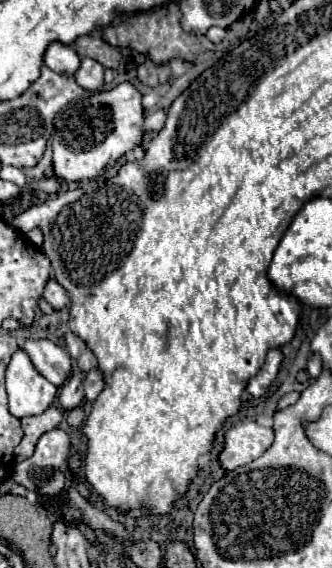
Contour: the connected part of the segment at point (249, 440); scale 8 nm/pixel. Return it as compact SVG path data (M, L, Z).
M244 420L226 432L224 450L220 454L220 464L224 470L234 470L238 466L250 464L262 456L274 442L274 430L264 428L256 422Z

